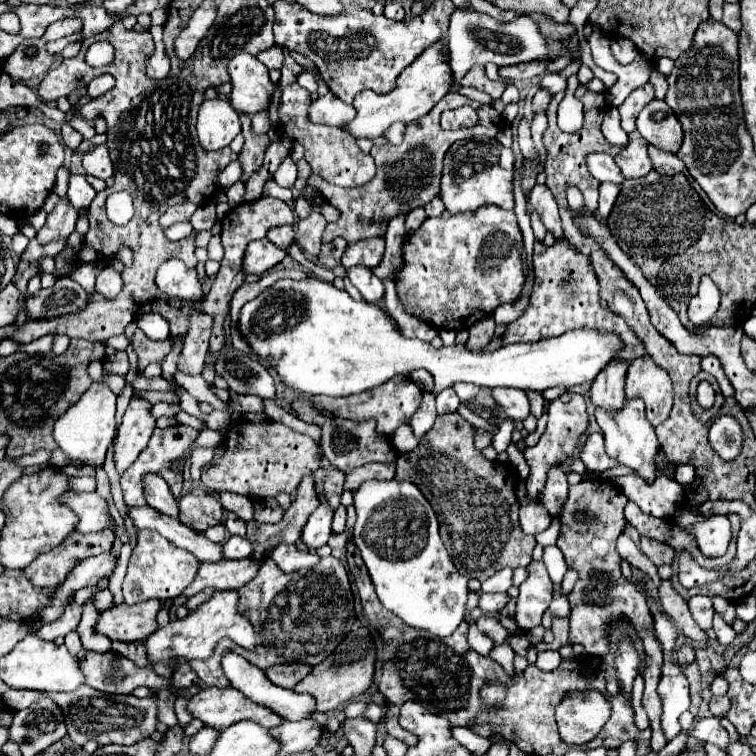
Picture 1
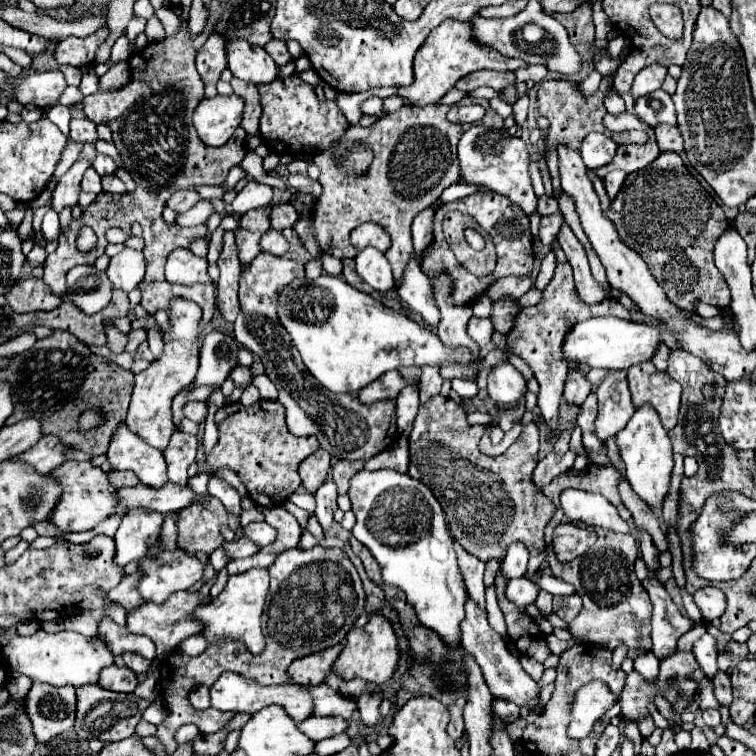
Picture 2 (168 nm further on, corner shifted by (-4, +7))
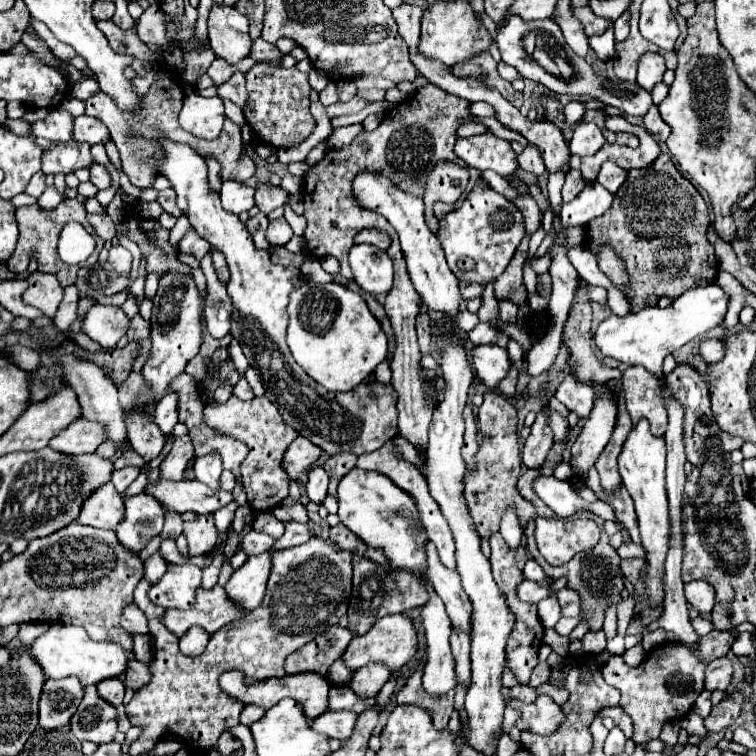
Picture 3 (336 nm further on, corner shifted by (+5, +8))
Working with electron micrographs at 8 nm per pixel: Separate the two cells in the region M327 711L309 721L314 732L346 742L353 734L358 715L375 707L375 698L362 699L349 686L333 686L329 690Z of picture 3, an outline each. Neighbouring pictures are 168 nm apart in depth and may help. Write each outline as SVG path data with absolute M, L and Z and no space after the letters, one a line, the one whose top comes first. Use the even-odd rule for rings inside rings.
M333 686L329 690L327 711L350 711L360 713L375 707L375 698L362 699L355 695L349 686Z
M326 711L309 721L314 732L325 734L328 739L335 738L341 743L346 742L353 734L358 715L350 711Z

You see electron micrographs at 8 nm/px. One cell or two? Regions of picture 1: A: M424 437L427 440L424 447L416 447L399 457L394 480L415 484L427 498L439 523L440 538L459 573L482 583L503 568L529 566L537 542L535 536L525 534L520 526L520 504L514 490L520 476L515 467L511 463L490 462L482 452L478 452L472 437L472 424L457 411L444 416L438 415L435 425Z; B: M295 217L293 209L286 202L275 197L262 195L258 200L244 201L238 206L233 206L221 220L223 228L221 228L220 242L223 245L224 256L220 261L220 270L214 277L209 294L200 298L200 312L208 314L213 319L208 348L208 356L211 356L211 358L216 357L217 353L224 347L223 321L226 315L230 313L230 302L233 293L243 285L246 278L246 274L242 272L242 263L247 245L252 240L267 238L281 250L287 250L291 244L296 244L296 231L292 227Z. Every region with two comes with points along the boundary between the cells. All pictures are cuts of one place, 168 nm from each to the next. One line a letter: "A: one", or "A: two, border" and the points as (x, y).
A: one
B: two, border (291, 225), (275, 226), (266, 237)

